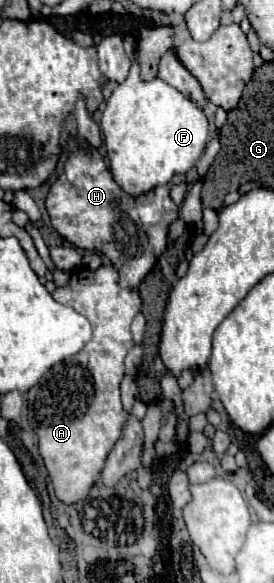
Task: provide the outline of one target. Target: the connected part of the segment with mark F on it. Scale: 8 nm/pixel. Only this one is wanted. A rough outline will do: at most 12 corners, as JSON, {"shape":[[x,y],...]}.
{"shape":[[128,78],[100,128],[114,180],[132,196],[186,174],[208,118],[160,78]]}

